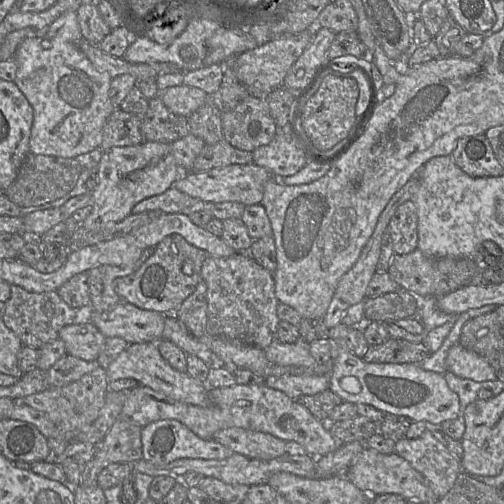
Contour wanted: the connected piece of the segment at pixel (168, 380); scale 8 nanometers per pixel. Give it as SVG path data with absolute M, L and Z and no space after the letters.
M154 342L134 343L129 346L114 360L106 369L109 382L133 378L139 385L150 387L161 392L175 400L185 403L209 407L211 399L209 389L213 388L191 377L187 372L179 372L172 368L170 364L162 357Z

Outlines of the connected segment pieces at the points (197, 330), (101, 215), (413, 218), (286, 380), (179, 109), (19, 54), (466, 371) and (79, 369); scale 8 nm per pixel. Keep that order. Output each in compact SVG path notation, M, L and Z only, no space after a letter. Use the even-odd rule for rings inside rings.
M200 280L195 291L177 308L173 315L184 324L189 333L200 338L207 327L207 285Z
M153 141L104 151L95 173L97 184L91 191L93 210L82 223L78 223L90 231L99 231L108 223L122 221L136 204L164 193L184 174L171 152L170 143Z
M412 200L398 206L387 230L391 236L395 254L404 255L417 249L418 216Z
M329 373L319 375L268 376L265 379L268 387L285 393L297 400L303 395L315 395L329 389Z
M186 85L158 90L163 104L172 113L188 118L208 100L208 95L201 89Z
M66 11L46 28L44 35L24 39L14 53L18 67L14 82L33 108L31 154L75 158L100 147L104 125L116 109L109 98L112 78L107 72L97 70L78 48L81 38L76 12Z
M461 344L453 345L445 361L446 371L475 382L497 380L495 370L490 363L477 353L465 349Z
M65 354L47 370L48 388L57 388L79 380L99 366L96 360L85 361Z

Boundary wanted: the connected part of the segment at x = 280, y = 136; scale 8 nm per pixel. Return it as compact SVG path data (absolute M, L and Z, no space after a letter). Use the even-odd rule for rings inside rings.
M280 130L267 145L252 152L253 163L266 168L274 178L283 179L296 174L308 159L289 130Z

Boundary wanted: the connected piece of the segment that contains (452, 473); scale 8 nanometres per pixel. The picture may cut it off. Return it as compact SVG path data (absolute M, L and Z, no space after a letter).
M428 430L419 438L408 439L404 437L394 444L397 455L407 460L410 465L426 479L435 497L444 497L454 486L461 472L461 462L440 443Z

